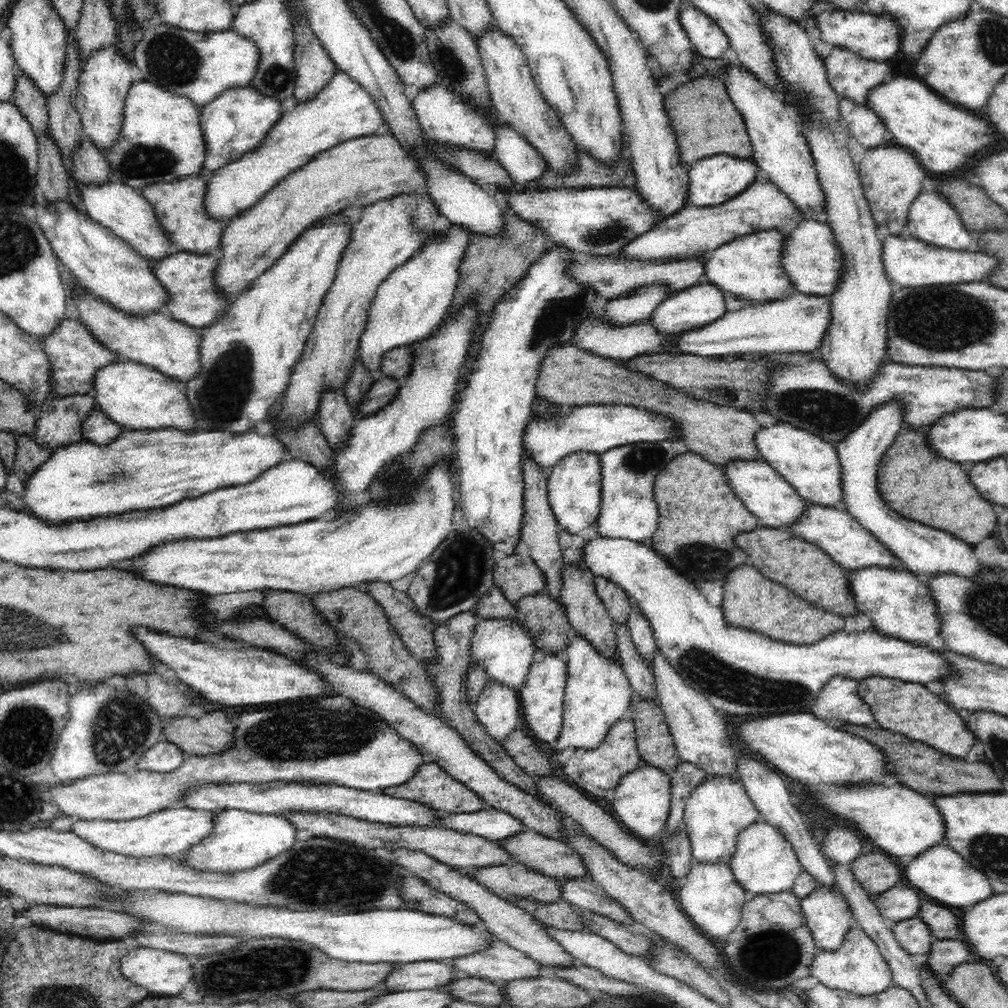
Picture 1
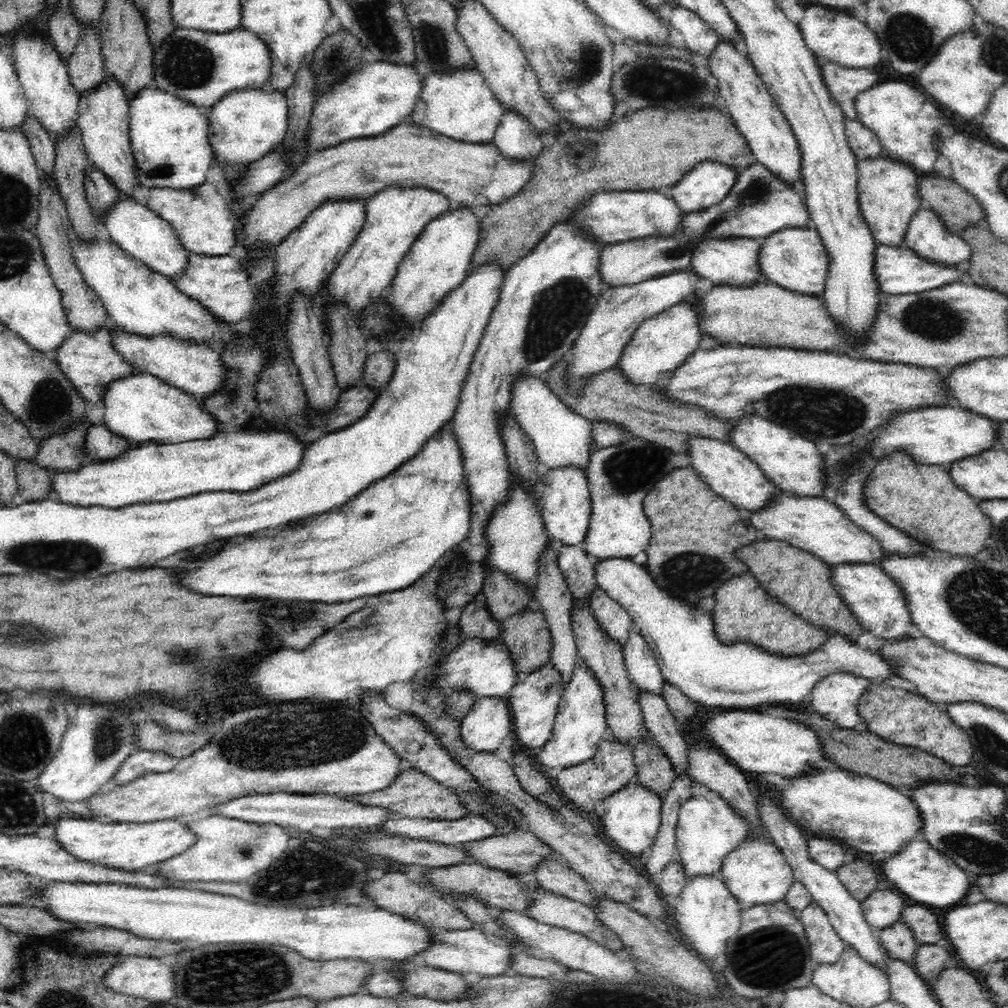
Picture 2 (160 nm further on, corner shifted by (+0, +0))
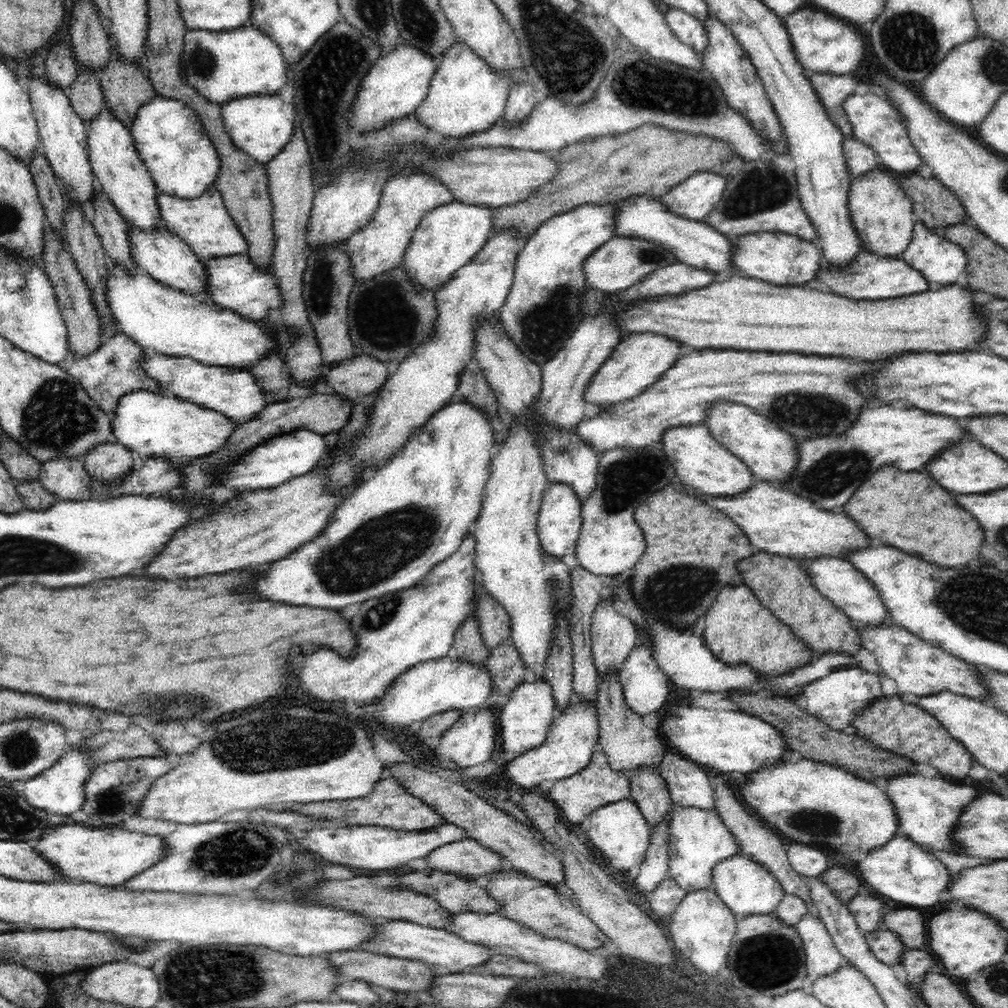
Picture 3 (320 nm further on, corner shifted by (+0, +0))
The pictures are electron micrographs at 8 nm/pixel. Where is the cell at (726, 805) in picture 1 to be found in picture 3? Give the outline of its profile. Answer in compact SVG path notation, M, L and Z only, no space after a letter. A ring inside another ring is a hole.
M682 806L674 809L669 820L669 878L674 879L682 890L704 890L713 886L713 868L722 860L739 854L739 844L735 835L728 830L716 810L704 810L703 807Z

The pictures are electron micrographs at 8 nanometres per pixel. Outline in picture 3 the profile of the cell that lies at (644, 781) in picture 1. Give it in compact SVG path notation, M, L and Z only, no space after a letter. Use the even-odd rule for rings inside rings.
M631 798L600 806L589 817L588 842L598 853L603 867L614 870L614 873L626 874L629 868L641 864L650 846L651 827L646 824L642 813Z

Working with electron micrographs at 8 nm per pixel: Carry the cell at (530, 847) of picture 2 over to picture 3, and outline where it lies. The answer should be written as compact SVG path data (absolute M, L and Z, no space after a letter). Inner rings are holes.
M468 837L430 852L424 860L432 870L467 876L485 877L510 867L503 856L484 849L480 842Z

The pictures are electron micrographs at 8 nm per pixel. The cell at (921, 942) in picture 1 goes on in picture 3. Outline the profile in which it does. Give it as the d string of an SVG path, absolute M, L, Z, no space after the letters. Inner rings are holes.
M881 928L867 933L866 939L868 948L880 962L890 966L900 964L902 951L905 947L895 932Z

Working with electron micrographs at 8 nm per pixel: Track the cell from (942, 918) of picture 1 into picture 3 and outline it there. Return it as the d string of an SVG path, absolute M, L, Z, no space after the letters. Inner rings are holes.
M900 907L881 916L881 928L891 930L900 937L906 949L929 950L927 943L927 924L924 916L913 907Z

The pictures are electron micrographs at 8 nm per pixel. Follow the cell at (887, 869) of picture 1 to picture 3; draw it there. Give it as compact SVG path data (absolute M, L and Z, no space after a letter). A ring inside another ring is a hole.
M832 866L817 877L835 891L840 902L848 903L851 898L866 892L866 885L856 876L856 870L852 871L848 867Z

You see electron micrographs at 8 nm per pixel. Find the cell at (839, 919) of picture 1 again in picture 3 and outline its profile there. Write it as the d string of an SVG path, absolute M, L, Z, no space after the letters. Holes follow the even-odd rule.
M807 912L794 927L804 947L807 975L812 983L821 975L834 974L845 963L820 917Z

